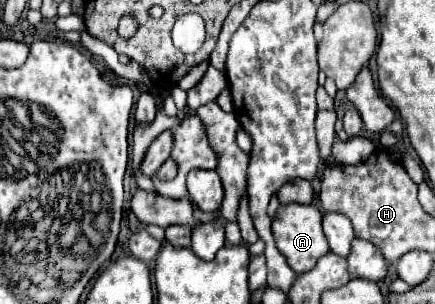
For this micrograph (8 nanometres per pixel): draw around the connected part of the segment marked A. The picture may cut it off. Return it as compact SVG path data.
M283 204L273 218L273 236L279 252L287 258L287 264L299 274L311 270L317 260L329 252L329 244L321 230L321 210L313 204Z

